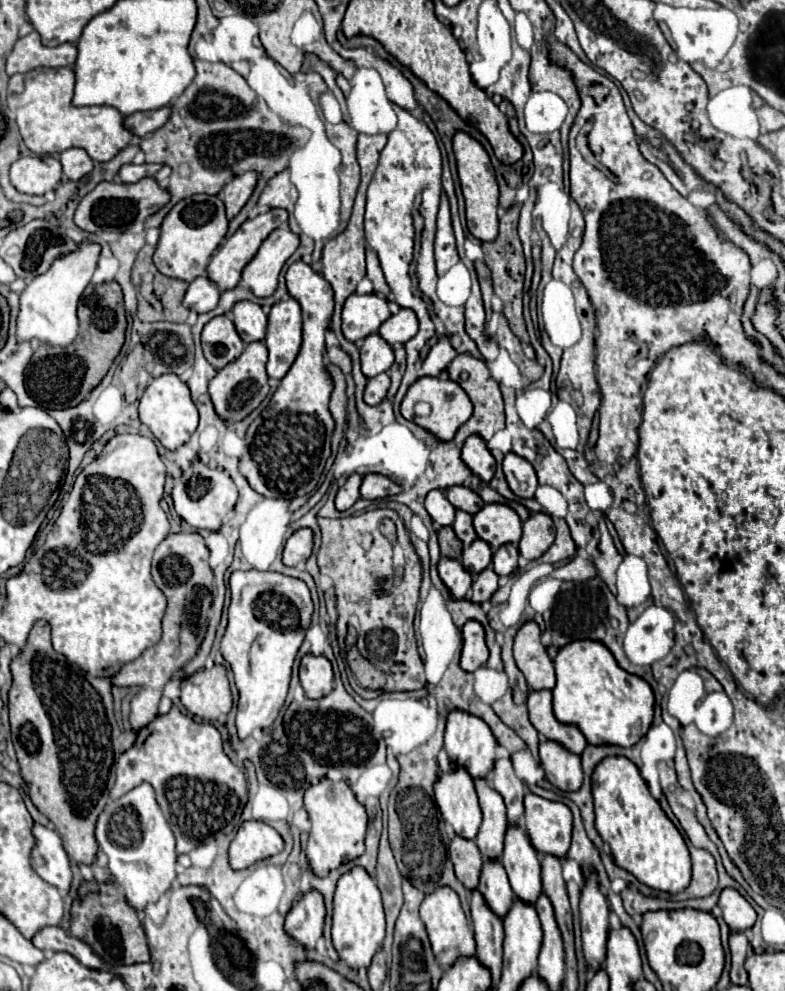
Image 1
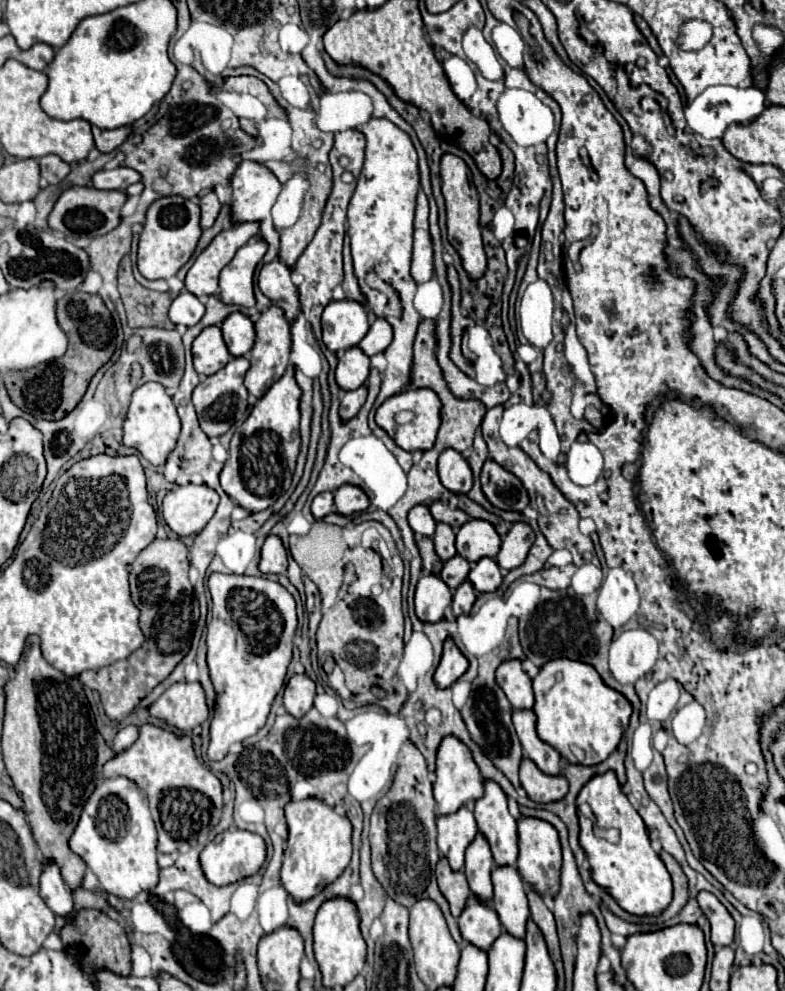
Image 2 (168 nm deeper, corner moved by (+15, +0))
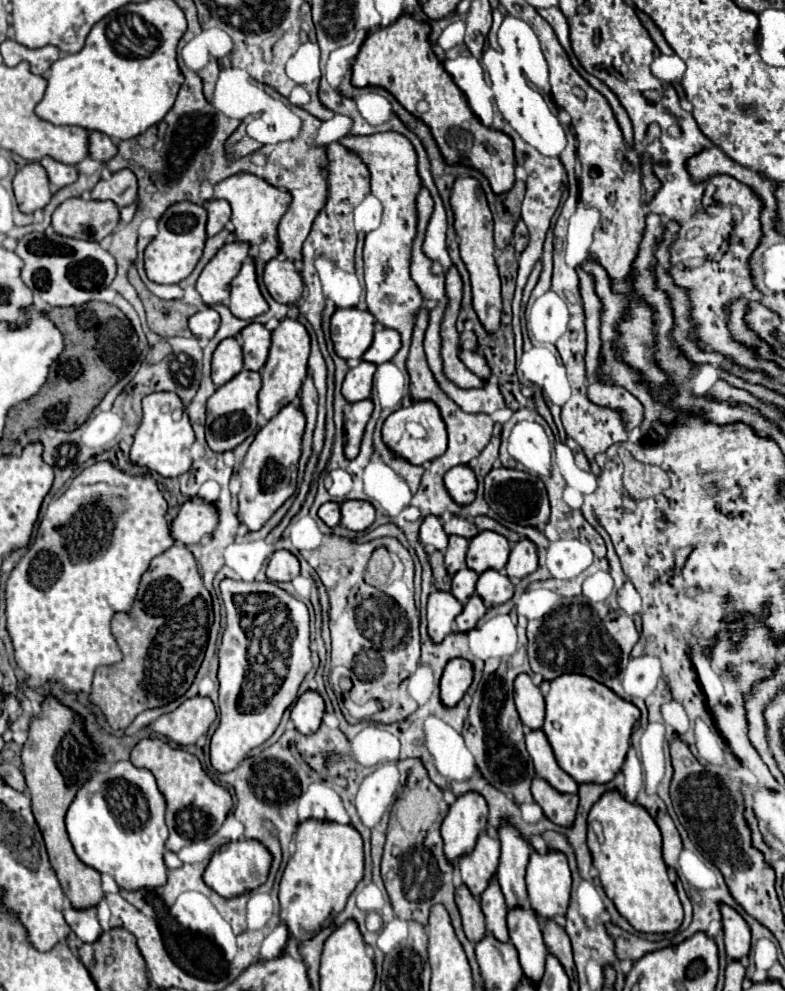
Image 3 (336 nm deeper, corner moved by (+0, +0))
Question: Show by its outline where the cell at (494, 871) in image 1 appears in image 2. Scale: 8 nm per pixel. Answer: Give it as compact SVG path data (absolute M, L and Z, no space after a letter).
M475 894L469 896L461 916L459 928L465 942L475 944L481 950L489 950L489 944L501 934L501 922L491 904L479 900Z

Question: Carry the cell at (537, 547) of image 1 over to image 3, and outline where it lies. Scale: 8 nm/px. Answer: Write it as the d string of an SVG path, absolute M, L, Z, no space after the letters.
M520 540L508 558L506 576L508 578L524 578L538 568L538 554L536 546L530 540Z

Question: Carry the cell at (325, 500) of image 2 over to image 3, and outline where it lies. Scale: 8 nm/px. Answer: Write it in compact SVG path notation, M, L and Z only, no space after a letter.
M326 502L326 504L322 504L320 510L318 510L318 518L326 526L334 528L340 522L340 504L338 502Z

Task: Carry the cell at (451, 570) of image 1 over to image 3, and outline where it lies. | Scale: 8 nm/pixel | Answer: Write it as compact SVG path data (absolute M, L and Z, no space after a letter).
M434 590L428 598L428 634L434 644L440 644L454 632L454 618L462 612L462 604L442 590Z

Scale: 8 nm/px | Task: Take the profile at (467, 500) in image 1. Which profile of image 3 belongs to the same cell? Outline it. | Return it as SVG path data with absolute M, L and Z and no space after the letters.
M454 516L448 522L444 522L444 532L446 534L454 534L454 536L462 536L466 540L470 540L470 538L474 538L478 534L476 526L470 524L468 520L460 518L460 516Z

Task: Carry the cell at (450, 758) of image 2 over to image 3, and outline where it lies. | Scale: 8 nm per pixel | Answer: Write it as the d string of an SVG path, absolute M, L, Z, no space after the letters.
M468 792L456 798L440 828L446 860L456 862L460 856L470 854L476 846L478 836L486 830L486 822L488 806L480 794Z

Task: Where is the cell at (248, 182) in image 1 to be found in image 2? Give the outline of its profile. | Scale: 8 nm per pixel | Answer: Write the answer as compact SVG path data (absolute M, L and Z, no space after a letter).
M215 190L201 196L199 206L201 206L201 228L211 228L215 218L219 216L219 210L221 210L221 202L219 202Z

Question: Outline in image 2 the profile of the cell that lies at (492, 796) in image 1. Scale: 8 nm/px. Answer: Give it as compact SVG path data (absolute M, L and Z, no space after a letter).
M477 832L469 848L465 850L465 876L469 880L471 892L485 902L491 902L493 898L491 868L493 868L493 854L489 850L489 842L481 832Z

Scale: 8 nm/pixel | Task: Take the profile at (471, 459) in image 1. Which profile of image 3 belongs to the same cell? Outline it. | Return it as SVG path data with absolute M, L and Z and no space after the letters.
M456 466L444 474L444 488L458 506L468 506L476 496L476 476L470 466Z

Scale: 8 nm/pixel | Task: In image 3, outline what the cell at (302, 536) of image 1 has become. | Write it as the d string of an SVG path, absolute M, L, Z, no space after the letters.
M278 550L272 554L266 568L266 576L270 582L290 582L298 574L300 574L300 564L292 552Z

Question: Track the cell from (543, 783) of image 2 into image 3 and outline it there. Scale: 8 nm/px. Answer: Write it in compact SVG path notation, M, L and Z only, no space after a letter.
M536 778L532 780L532 796L548 820L564 828L574 826L578 796L560 796L558 792L552 792L550 784Z

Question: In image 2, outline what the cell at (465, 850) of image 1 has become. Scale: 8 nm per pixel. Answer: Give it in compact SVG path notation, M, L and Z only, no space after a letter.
M439 858L437 862L437 870L435 870L437 882L439 882L439 890L443 892L443 896L449 900L451 912L457 918L461 914L461 910L465 908L465 900L471 896L465 872L461 870L453 870L449 866L447 858Z

